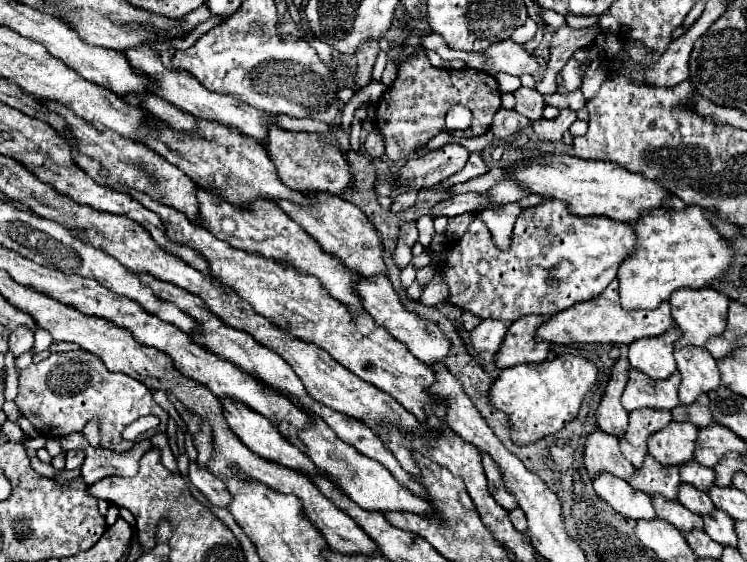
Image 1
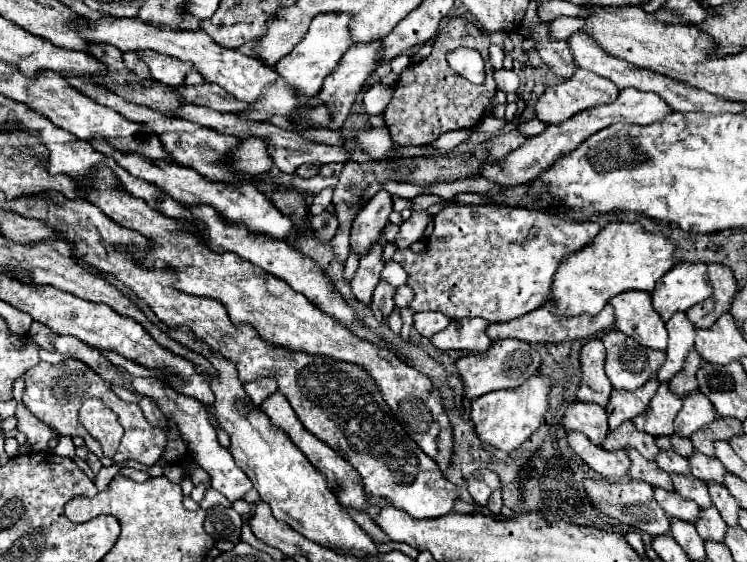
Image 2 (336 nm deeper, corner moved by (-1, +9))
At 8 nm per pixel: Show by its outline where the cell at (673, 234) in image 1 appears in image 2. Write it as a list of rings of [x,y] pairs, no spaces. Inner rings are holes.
[[[610,222],[598,236],[574,254],[568,254],[554,274],[550,302],[554,314],[578,316],[598,314],[606,302],[626,290],[652,292],[658,278],[662,278],[676,264],[674,246],[662,234],[644,232],[638,222]]]

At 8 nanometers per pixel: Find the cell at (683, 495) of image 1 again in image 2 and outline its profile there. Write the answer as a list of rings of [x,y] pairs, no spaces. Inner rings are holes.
[[[660,450],[658,452],[658,458],[656,458],[656,464],[666,470],[668,474],[690,474],[690,466],[688,466],[688,460],[676,452],[670,452],[670,450]]]

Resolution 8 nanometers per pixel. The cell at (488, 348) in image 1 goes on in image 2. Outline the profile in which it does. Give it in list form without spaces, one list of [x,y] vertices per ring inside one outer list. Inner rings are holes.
[[[462,318],[452,320],[442,332],[434,334],[430,342],[438,350],[470,350],[486,352],[492,340],[486,336],[488,322],[482,318]]]

